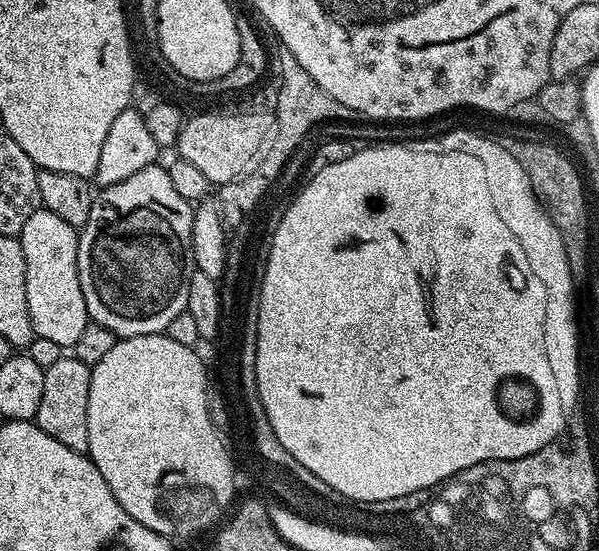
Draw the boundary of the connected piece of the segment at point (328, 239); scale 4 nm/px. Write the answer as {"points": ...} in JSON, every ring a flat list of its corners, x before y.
{"points":[[405,142,361,146,351,158,335,162,306,179,305,189,301,188,292,197,274,232,265,273,259,280,261,297,257,300,257,312,261,315,261,324,257,334,255,378,267,421,291,458,296,458,315,478,323,478,338,497,349,502,362,500,365,506,424,488,436,489,444,485,455,470,493,459,523,458,558,439,555,422,559,422,561,416,555,406,553,376,544,365,539,286,531,282,523,257,515,250,505,227,499,226,496,213,491,211,483,166,479,166,471,154,440,151,428,152,425,146,410,146]]}

